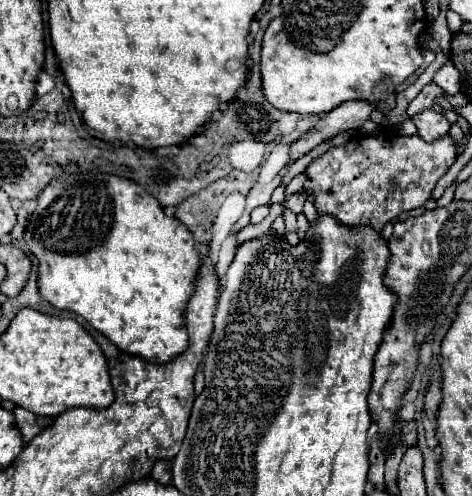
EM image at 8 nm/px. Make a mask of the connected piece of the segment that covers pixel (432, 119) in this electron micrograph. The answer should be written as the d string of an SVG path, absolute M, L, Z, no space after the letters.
M423 110L415 116L411 116L411 120L415 122L419 136L427 142L433 142L433 140L445 136L449 132L449 126L451 126L449 120L435 110Z

